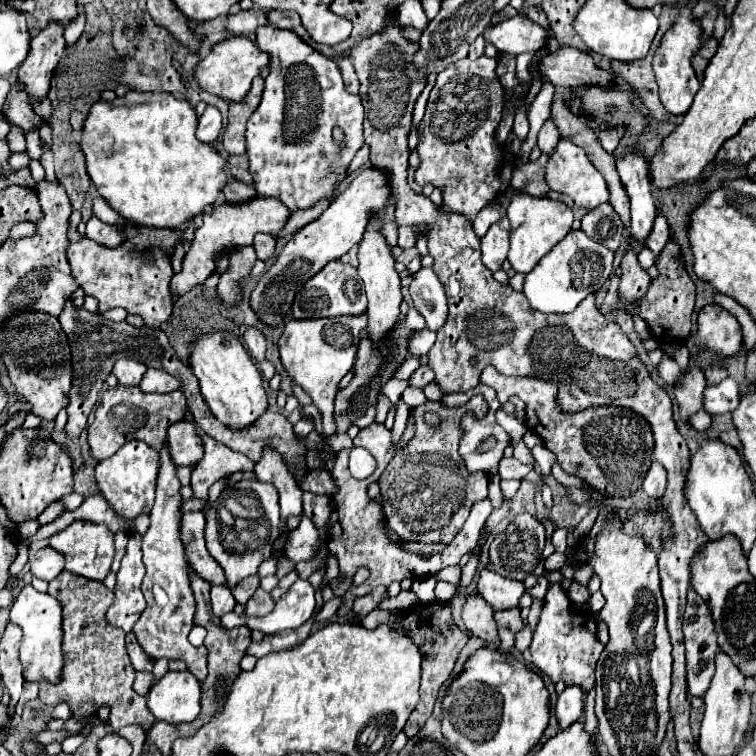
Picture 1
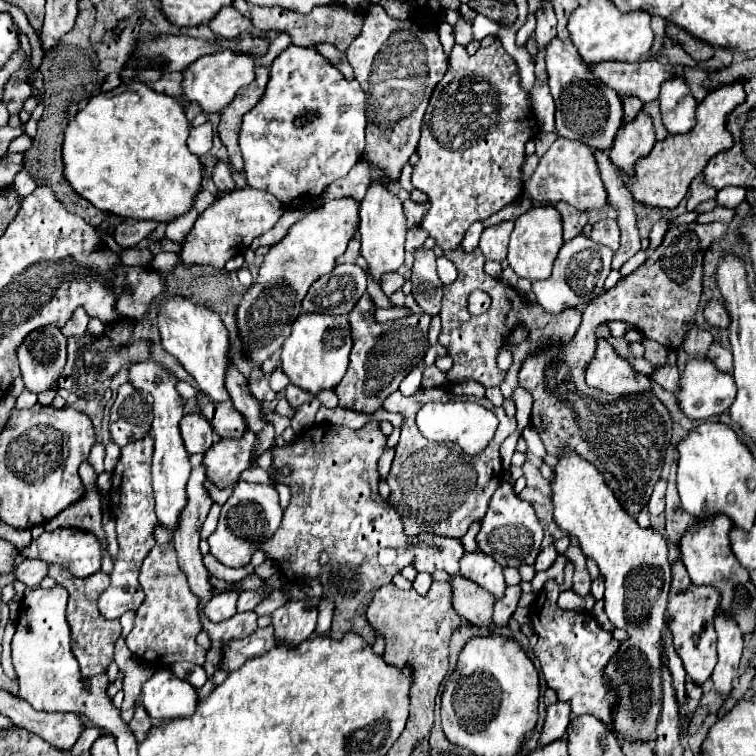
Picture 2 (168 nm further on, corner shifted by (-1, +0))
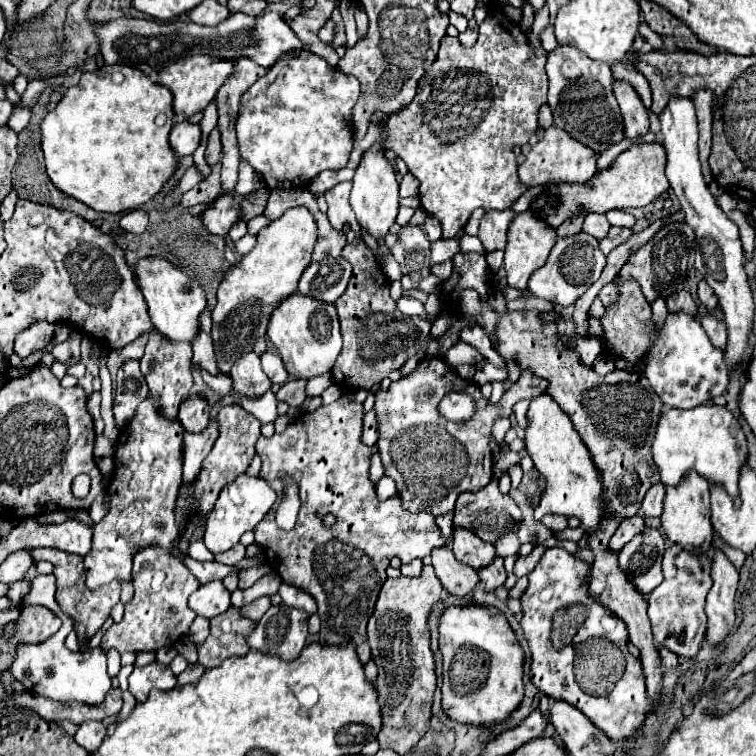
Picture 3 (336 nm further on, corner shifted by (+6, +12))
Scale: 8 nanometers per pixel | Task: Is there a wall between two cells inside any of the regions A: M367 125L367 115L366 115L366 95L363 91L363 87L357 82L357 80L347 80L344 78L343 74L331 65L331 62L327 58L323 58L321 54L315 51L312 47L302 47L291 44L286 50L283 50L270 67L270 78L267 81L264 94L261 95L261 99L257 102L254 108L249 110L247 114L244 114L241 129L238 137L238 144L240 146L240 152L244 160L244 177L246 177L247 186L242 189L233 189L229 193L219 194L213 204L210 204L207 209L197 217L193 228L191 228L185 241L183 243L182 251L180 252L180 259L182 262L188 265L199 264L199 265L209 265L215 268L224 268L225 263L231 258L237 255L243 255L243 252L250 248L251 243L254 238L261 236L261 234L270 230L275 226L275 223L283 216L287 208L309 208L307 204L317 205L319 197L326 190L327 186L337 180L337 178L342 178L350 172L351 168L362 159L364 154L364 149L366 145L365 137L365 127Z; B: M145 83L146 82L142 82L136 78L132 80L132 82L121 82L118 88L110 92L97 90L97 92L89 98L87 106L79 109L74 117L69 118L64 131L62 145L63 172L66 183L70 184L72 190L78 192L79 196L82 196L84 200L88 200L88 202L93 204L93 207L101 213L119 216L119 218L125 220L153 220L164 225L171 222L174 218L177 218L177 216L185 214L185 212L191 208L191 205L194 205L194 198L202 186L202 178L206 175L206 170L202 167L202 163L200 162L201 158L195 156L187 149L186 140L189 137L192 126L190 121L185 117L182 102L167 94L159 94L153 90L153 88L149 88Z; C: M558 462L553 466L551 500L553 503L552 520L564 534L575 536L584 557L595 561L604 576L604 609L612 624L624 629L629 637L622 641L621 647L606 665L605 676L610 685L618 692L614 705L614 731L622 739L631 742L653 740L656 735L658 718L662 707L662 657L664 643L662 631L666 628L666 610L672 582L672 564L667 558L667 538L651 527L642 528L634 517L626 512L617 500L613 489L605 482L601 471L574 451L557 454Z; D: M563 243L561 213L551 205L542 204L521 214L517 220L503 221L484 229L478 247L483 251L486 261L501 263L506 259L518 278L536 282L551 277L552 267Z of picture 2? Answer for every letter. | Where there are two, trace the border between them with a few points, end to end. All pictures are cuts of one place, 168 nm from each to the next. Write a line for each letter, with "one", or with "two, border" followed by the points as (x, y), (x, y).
A: two, border (247, 186), (268, 191), (287, 207)
B: one
C: one
D: two, border (514, 221), (509, 234), (506, 258)

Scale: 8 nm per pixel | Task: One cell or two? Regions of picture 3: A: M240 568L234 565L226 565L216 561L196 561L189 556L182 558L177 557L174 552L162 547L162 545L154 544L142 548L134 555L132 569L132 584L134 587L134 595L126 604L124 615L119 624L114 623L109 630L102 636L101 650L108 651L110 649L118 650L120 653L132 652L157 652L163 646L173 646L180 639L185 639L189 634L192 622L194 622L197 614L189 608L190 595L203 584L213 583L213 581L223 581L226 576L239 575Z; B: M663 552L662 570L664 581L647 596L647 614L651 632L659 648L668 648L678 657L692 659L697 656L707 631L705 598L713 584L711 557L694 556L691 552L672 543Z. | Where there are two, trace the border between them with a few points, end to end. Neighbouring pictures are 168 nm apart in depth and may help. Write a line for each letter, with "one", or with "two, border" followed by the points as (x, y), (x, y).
A: two, border (181, 558), (180, 561), (201, 584)
B: one

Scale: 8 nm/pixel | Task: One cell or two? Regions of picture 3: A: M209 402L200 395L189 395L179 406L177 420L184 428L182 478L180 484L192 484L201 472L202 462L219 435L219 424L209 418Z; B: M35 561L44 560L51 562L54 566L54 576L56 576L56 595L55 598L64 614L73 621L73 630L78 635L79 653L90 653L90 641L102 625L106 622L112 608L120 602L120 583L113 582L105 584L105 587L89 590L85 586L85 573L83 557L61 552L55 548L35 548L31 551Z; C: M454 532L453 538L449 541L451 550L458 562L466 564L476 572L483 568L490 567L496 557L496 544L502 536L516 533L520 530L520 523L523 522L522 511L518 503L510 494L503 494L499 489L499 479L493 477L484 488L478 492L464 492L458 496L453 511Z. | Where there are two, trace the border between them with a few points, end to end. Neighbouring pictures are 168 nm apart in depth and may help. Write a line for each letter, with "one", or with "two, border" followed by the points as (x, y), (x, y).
A: two, border (210, 421), (199, 432), (185, 432)
B: one
C: two, border (455, 526), (464, 527), (480, 539), (492, 544)

